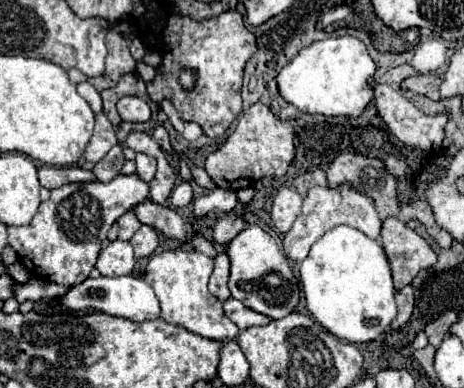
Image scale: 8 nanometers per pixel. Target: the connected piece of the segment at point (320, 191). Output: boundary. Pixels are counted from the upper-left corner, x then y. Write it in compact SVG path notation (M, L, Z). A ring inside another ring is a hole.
M314 186L308 190L306 198L304 198L304 206L302 206L302 212L300 216L296 218L294 226L288 230L288 234L284 236L284 252L290 260L294 262L302 262L306 256L308 256L308 250L310 246L326 232L326 230L332 230L334 226L338 224L348 224L352 228L358 228L362 230L366 236L370 236L372 240L378 240L382 228L382 220L378 218L378 212L374 208L374 202L352 190L350 186L342 186L338 190L332 190L332 188L320 188L320 186Z

